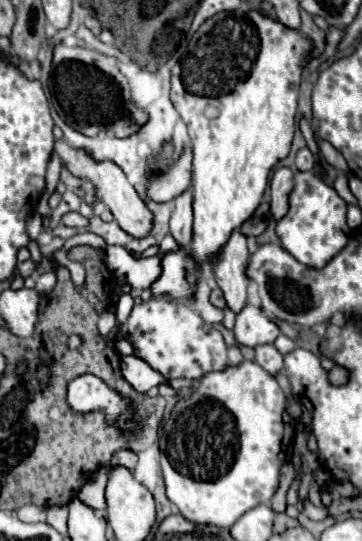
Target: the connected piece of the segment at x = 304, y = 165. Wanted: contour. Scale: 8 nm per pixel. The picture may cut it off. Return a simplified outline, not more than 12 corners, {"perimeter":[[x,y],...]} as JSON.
{"perimeter":[[308,148],[296,154],[296,170],[314,168],[314,156]]}

